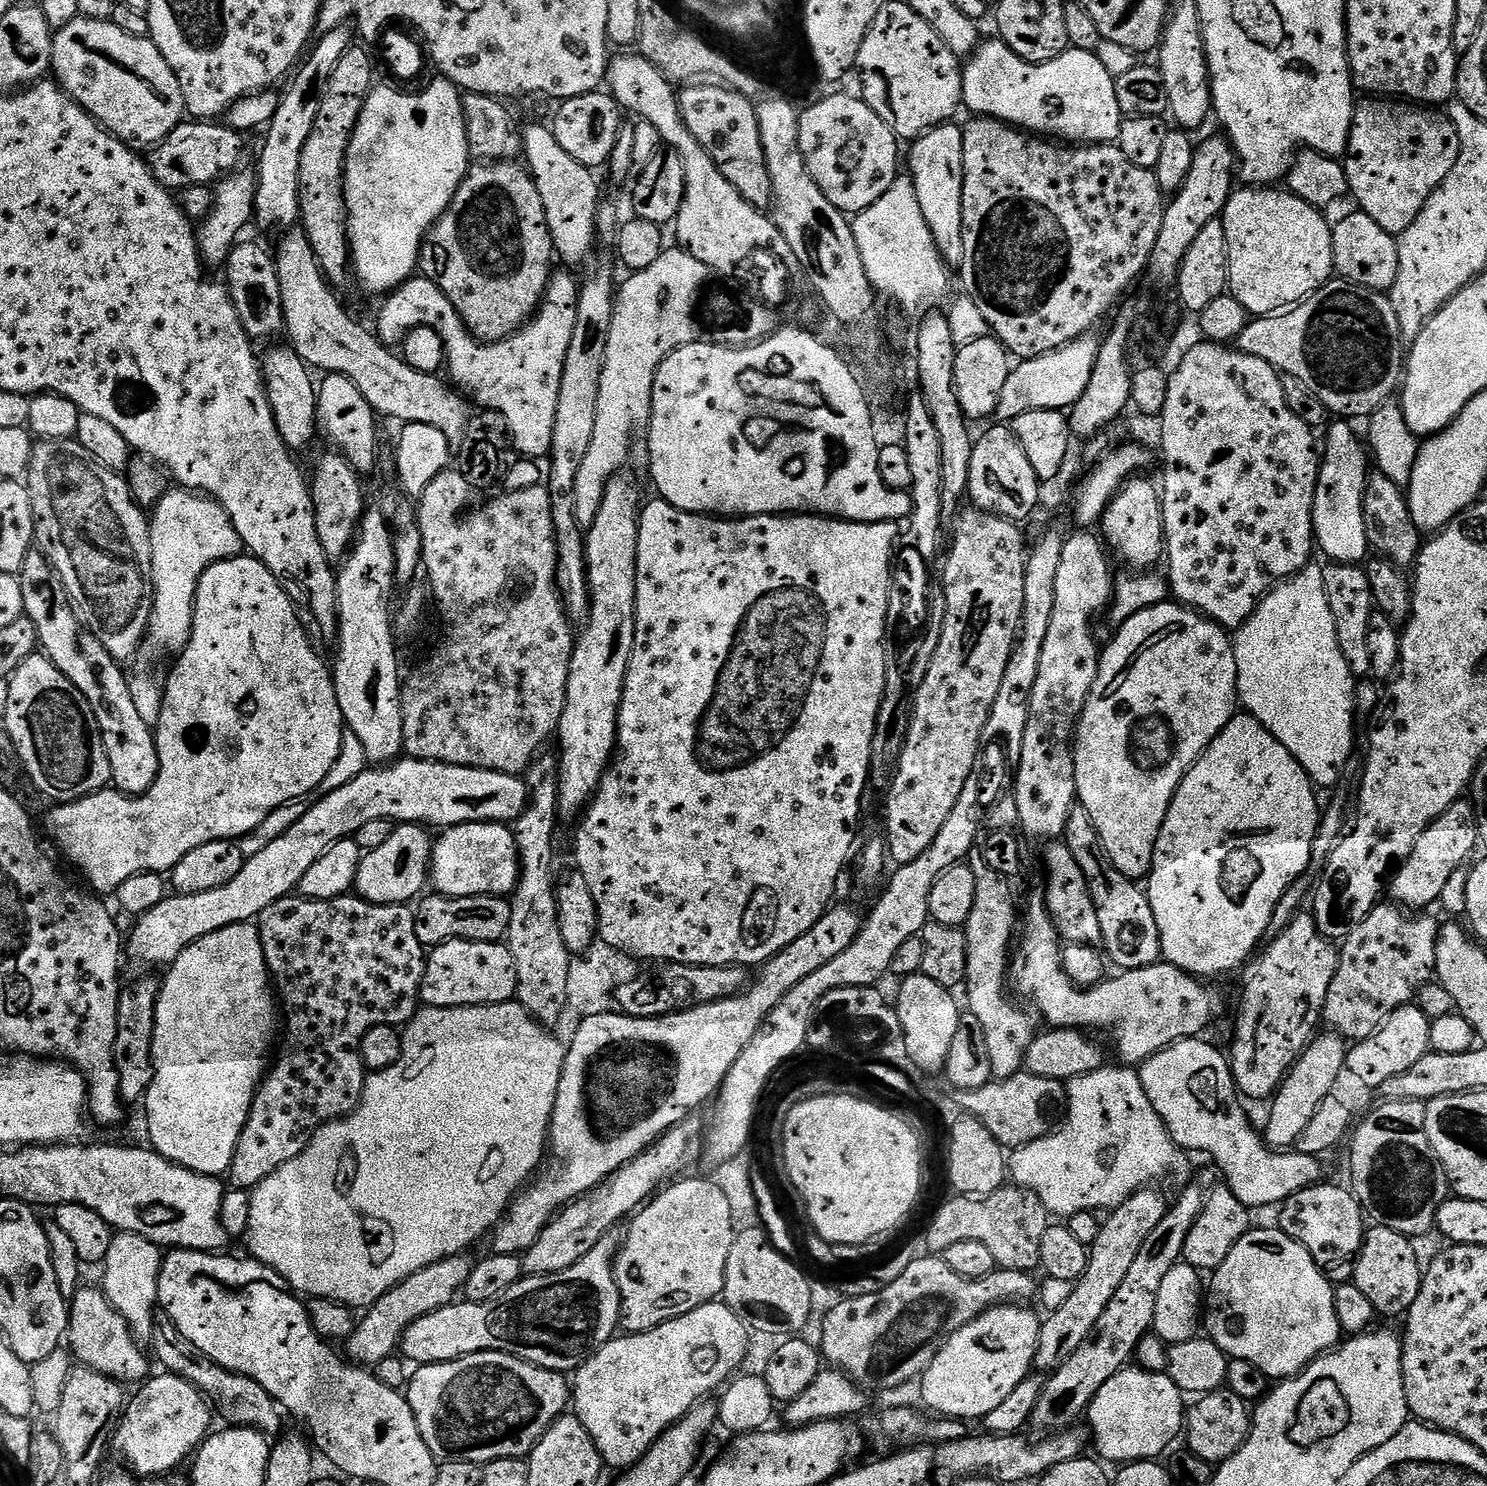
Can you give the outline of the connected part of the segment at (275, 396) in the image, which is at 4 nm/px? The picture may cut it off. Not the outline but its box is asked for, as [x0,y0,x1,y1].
[261,344,318,454]

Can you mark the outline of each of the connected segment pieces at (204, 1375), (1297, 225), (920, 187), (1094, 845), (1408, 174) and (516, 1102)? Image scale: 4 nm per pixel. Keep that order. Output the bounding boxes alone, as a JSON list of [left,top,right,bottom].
[[152,1310,280,1435],[1222,186,1334,317],[906,122,965,272],[1062,806,1161,972],[1342,98,1460,238],[247,1002,566,1310]]

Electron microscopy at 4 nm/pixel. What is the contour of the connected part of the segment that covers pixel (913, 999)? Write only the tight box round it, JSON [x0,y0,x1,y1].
[894,973,962,1070]

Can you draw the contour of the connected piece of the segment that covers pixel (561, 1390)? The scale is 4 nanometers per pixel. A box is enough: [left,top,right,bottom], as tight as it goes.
[406,1352,570,1465]

